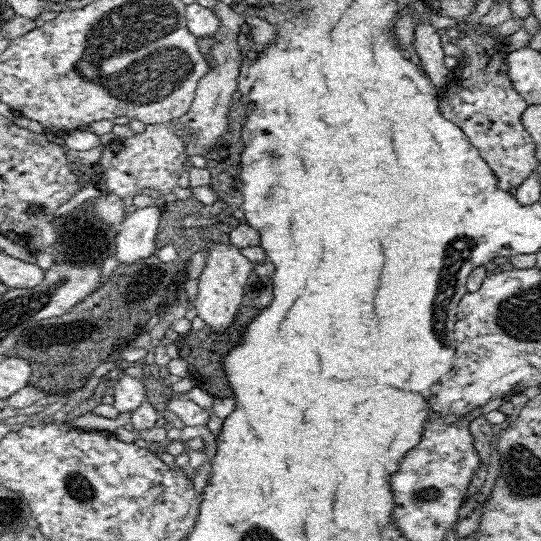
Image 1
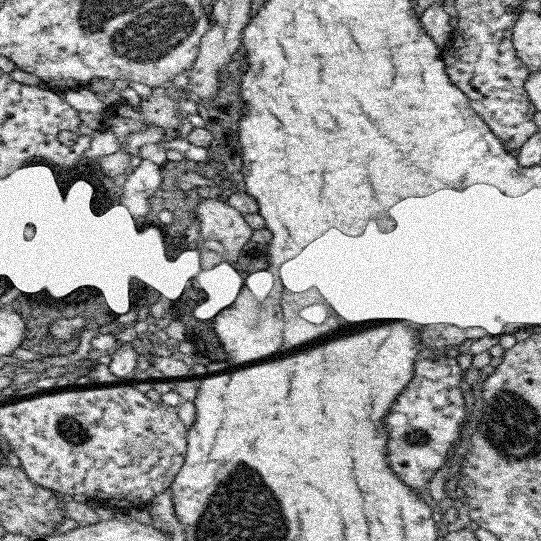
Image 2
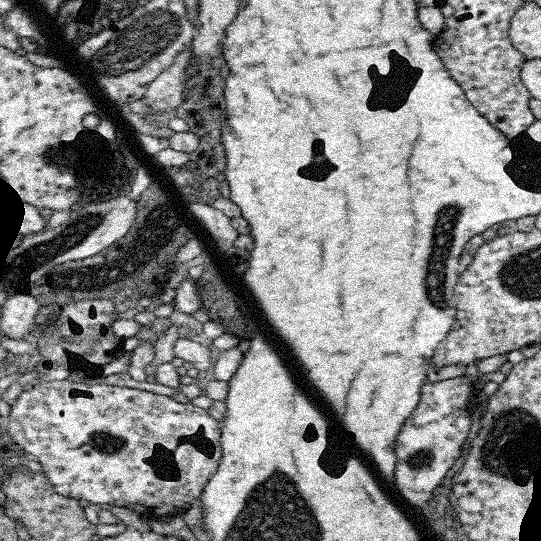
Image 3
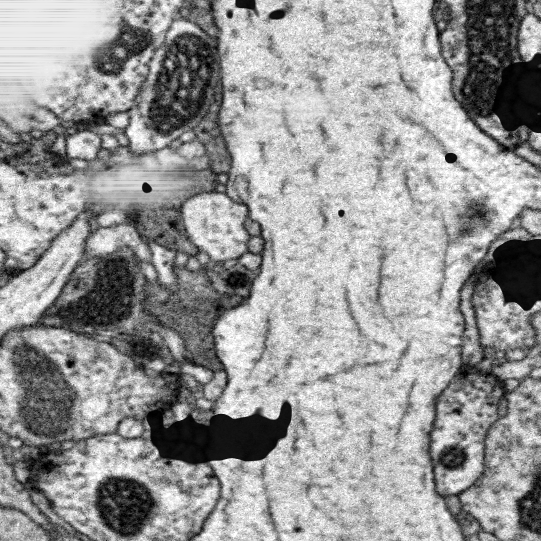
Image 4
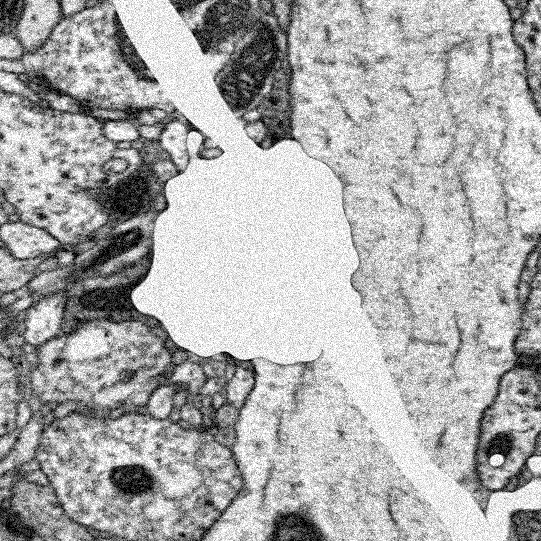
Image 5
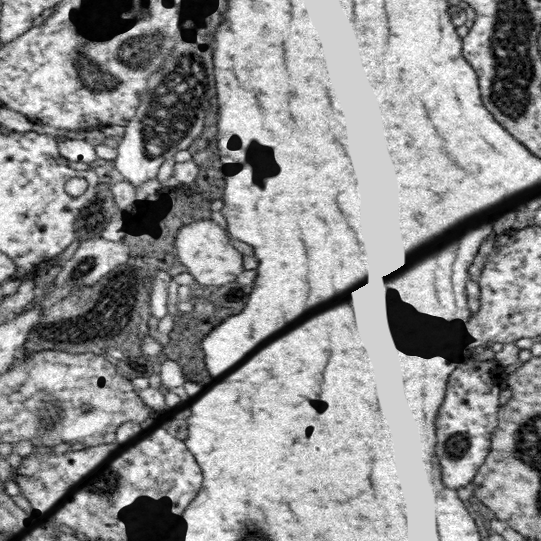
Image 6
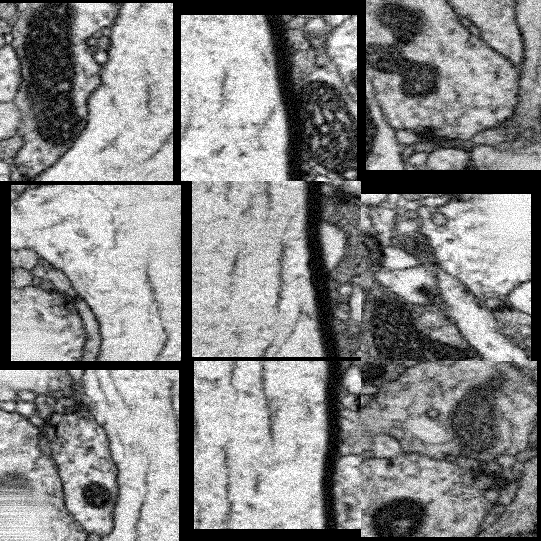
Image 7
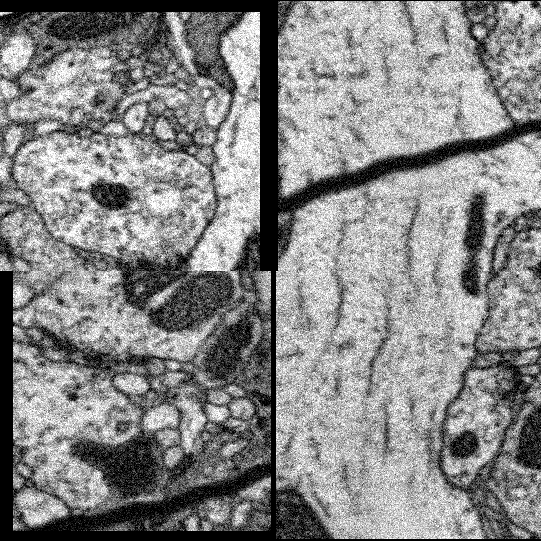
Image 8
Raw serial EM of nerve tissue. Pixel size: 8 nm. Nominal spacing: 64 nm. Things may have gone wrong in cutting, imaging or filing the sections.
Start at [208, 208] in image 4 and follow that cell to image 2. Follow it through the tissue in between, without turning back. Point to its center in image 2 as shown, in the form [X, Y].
[224, 231]

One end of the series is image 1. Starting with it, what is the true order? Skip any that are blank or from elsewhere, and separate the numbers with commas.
1, 2, 3, 8, 5, 6, 7, 4

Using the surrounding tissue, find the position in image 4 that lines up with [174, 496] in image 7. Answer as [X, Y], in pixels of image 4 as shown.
[374, 459]

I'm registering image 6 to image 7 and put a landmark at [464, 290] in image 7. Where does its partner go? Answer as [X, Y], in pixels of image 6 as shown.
[51, 261]

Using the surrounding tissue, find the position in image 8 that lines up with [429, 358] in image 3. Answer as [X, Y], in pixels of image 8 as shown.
[468, 347]

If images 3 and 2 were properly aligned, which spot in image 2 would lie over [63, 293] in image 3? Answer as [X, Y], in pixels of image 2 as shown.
[44, 306]

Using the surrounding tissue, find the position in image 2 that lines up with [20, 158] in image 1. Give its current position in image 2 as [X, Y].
[22, 113]

